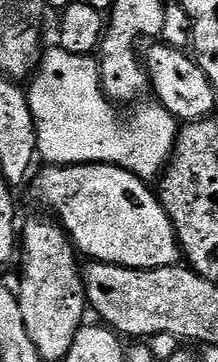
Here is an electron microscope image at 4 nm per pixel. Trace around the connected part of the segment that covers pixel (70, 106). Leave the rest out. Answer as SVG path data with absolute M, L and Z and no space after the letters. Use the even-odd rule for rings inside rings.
M61 47L53 48L47 48L41 54L28 81L30 110L38 136L38 157L44 159L46 165L115 165L132 171L147 183L153 182L153 177L155 180L165 170L174 155L180 128L178 118L154 99L150 99L147 105L135 104L131 108L135 109L127 117L121 117L119 106L102 89L97 60L93 56L72 55L72 51L64 51Z

